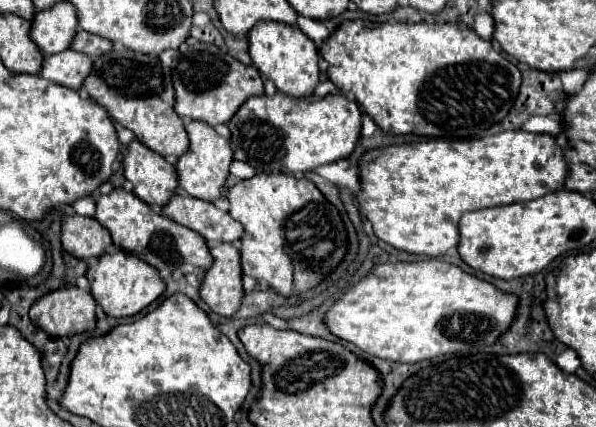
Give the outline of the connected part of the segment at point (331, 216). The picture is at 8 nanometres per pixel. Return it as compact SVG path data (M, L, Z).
M255 174L249 180L237 182L225 192L229 200L229 214L243 224L241 236L241 270L243 274L267 282L279 294L289 296L293 288L307 290L317 286L327 272L331 272L345 256L347 234L341 216L331 206L317 186L307 178L295 178L291 174Z

